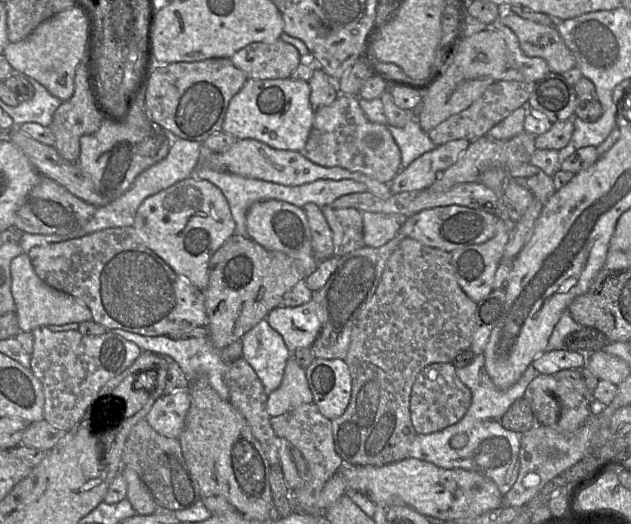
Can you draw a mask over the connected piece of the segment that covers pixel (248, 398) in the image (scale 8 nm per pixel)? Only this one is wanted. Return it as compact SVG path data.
M238 358L228 365L224 381L229 391L230 403L247 421L252 434L260 443L270 466L280 466L278 437L270 425L270 415L266 410L268 395L256 372L245 359Z

